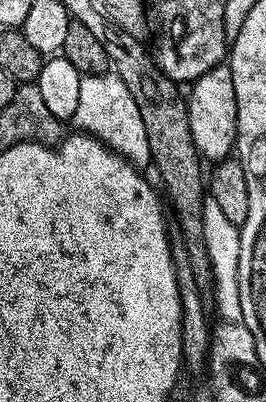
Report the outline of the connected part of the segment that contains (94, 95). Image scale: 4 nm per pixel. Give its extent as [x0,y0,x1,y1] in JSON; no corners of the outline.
[73,71,152,169]

